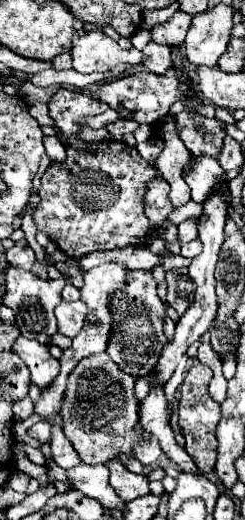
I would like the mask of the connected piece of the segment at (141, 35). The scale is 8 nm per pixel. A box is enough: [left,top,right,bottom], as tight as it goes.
[129,29,151,50]

